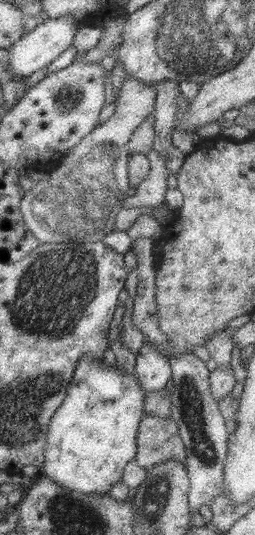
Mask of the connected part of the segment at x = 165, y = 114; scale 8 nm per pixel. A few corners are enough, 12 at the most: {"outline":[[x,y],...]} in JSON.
{"outline":[[178,82],[154,85],[153,149],[165,159],[169,175],[185,154],[171,144]]}

